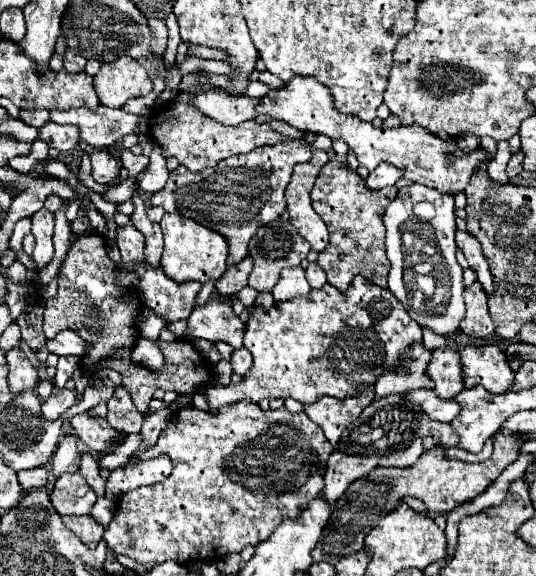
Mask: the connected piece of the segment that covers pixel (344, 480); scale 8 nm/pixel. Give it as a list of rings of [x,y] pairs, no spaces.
[[[390,395],[384,397],[380,401],[370,403],[370,407],[366,407],[362,411],[362,415],[358,417],[358,421],[354,421],[342,435],[342,439],[336,443],[332,455],[328,457],[326,463],[326,471],[324,471],[324,491],[322,491],[322,499],[326,503],[336,503],[336,499],[340,499],[340,495],[344,493],[344,489],[356,481],[366,477],[376,465],[378,465],[378,457],[386,455],[390,451],[402,451],[406,449],[416,437],[424,439],[424,437],[434,437],[438,445],[444,447],[444,455],[448,459],[462,459],[462,461],[486,461],[492,455],[492,447],[494,447],[494,437],[490,437],[484,445],[484,449],[480,453],[468,453],[460,447],[456,447],[456,431],[452,431],[452,427],[448,427],[448,423],[436,423],[430,421],[420,407],[416,407],[414,403],[404,401],[404,395]]]

